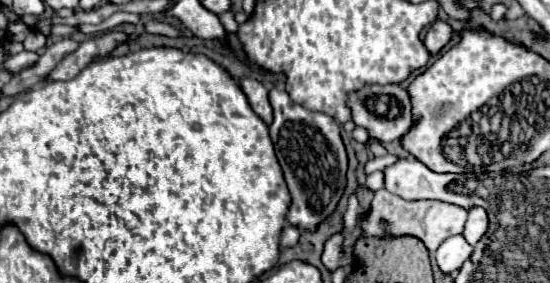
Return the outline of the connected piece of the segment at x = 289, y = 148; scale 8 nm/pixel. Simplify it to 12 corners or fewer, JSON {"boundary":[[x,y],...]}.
{"boundary":[[268,97],[268,131],[292,195],[286,219],[316,229],[346,187],[340,125]]}

